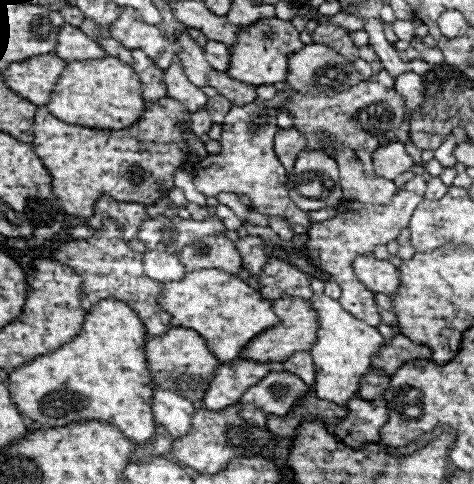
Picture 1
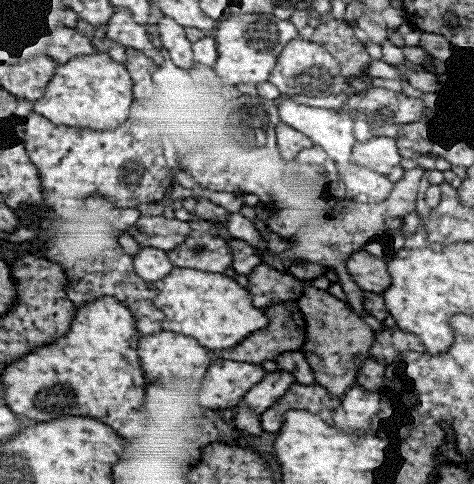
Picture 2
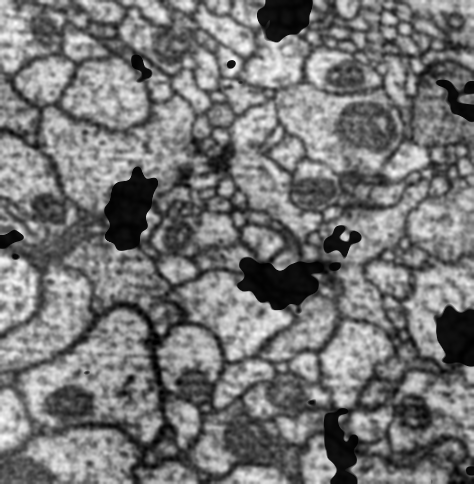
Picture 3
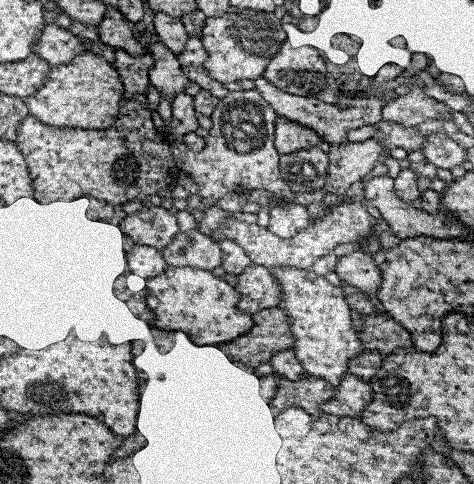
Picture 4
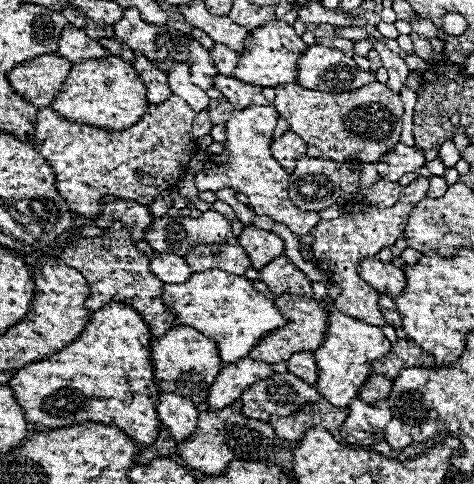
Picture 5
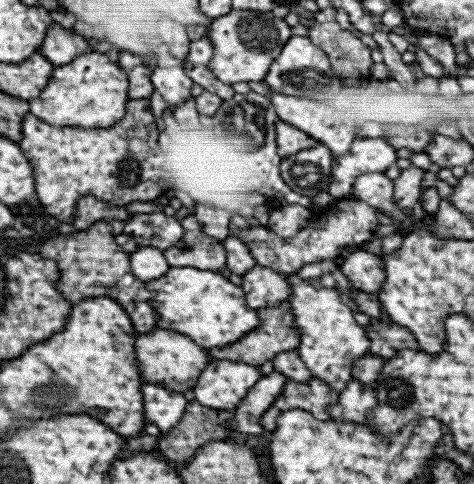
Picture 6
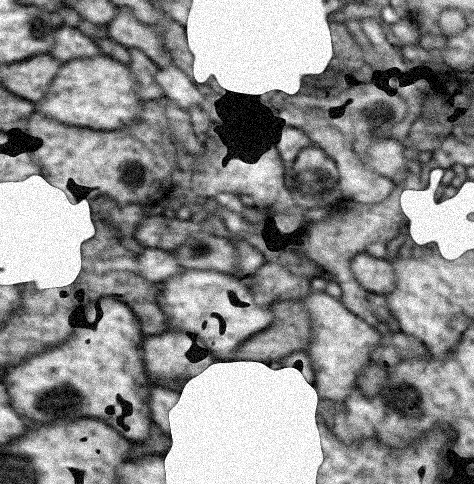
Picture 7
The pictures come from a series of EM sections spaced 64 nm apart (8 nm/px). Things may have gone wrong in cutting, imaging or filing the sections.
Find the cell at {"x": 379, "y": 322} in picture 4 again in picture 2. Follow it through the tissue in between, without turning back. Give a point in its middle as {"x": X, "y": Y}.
{"x": 390, "y": 344}

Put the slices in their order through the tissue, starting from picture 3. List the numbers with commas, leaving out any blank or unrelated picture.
3, 5, 1, 7, 2, 6, 4

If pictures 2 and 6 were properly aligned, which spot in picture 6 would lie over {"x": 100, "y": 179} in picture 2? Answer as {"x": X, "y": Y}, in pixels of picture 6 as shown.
{"x": 100, "y": 179}

